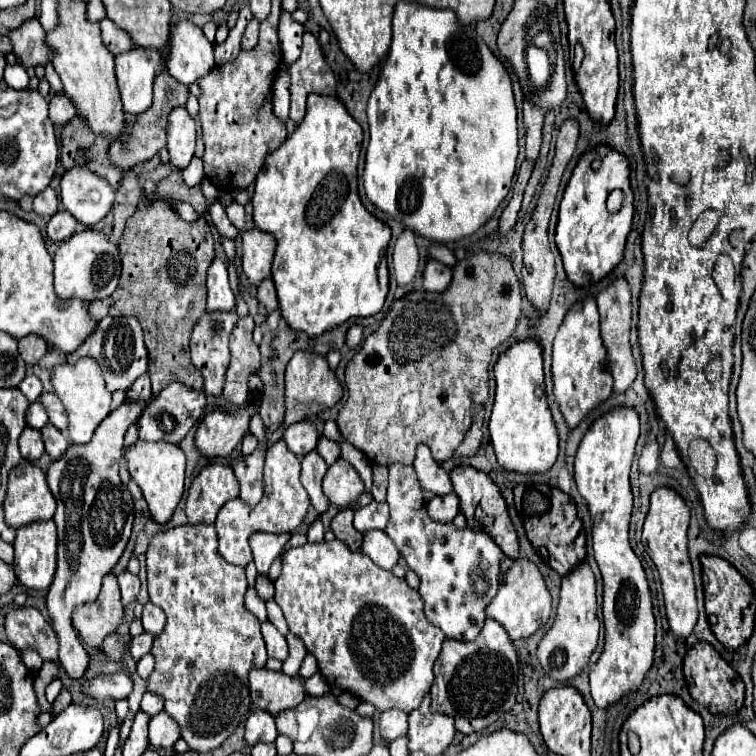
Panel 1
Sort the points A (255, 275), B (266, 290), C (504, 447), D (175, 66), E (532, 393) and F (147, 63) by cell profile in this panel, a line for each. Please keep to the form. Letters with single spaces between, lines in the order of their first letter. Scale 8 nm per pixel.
A
B
C E
D
F

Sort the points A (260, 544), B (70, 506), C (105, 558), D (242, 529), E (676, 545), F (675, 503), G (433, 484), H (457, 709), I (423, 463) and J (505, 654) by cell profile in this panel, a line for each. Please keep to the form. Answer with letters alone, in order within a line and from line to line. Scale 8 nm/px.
A
B C
D
E F
G I
H J

